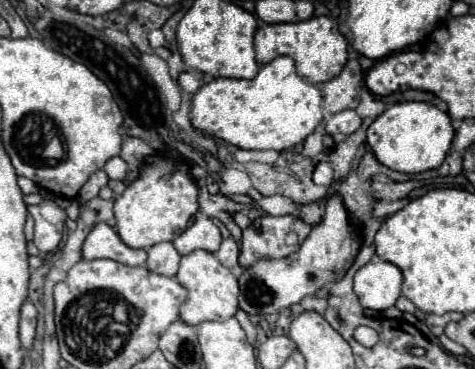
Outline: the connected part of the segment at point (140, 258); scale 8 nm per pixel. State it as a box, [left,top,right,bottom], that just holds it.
[83,224,147,266]

